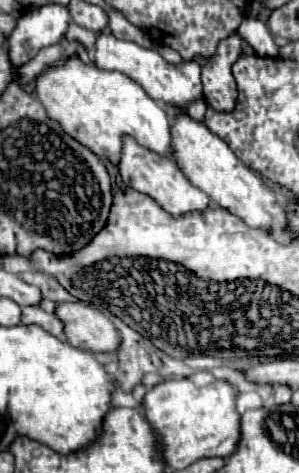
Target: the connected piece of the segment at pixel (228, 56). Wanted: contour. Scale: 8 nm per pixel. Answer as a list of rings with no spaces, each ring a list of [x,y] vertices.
[[[235,32],[221,40],[217,52],[203,66],[203,94],[205,102],[215,110],[233,110],[237,100],[237,86],[231,66],[241,56],[241,36]]]

